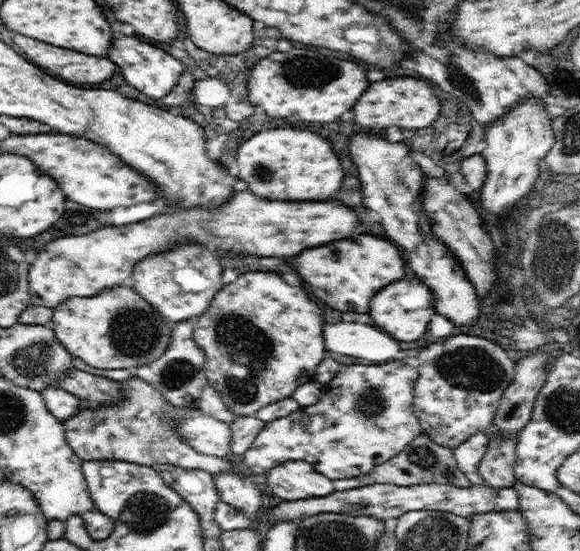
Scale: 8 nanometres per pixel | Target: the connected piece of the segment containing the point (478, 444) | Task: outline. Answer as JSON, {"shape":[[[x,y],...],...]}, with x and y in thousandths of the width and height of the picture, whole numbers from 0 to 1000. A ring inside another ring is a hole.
{"shape":[[[822,784],[781,815],[788,846],[814,878],[836,878],[836,871],[828,864],[824,844],[840,820],[843,793],[843,784]]]}

